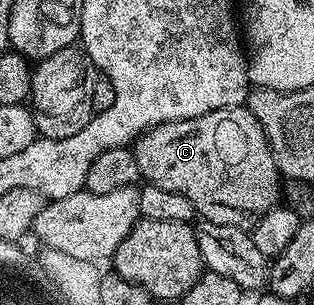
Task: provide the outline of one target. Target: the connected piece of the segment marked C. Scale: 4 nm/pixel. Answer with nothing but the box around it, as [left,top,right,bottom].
[131,106,283,230]

